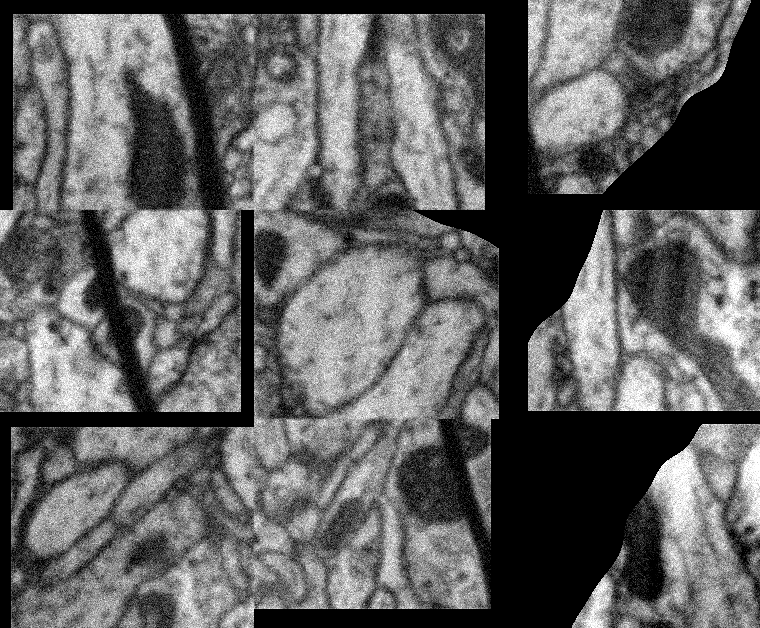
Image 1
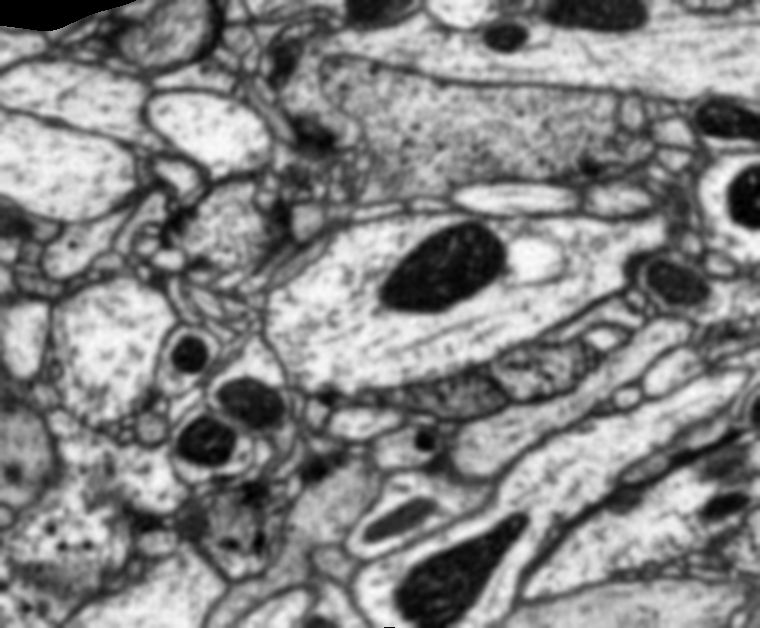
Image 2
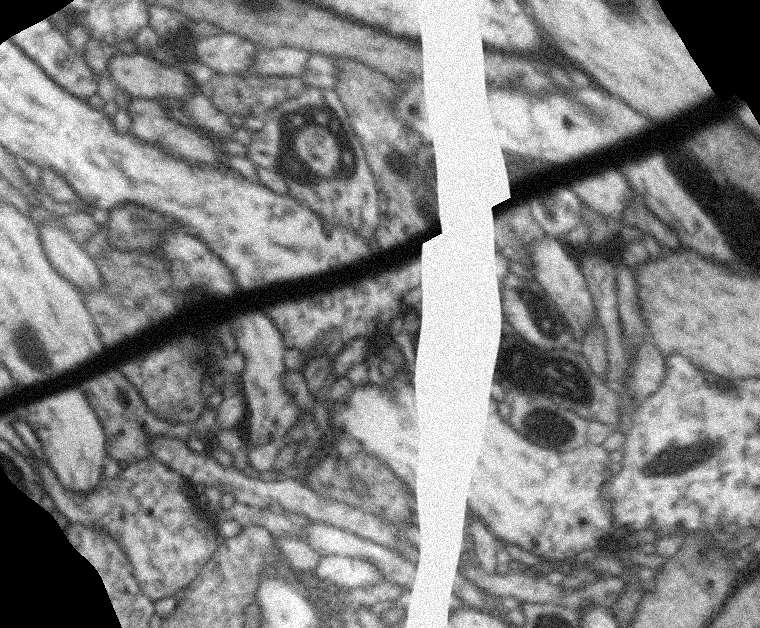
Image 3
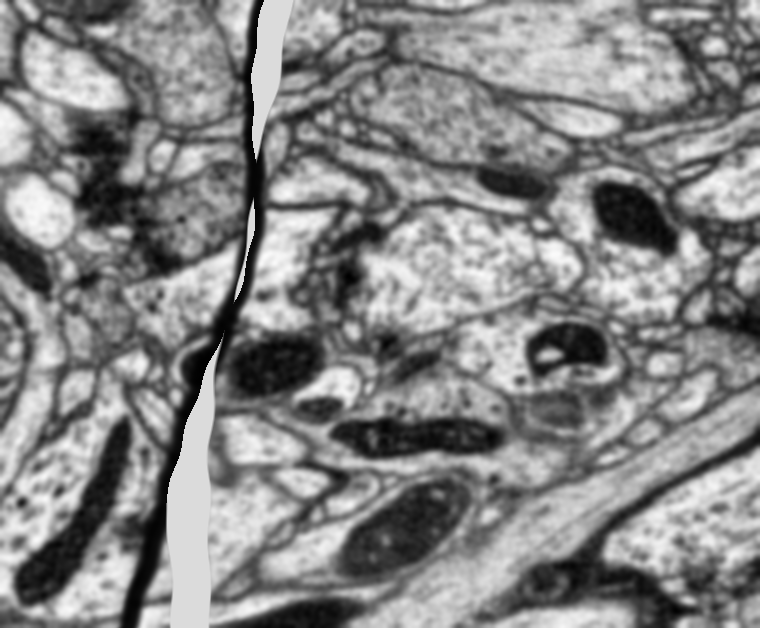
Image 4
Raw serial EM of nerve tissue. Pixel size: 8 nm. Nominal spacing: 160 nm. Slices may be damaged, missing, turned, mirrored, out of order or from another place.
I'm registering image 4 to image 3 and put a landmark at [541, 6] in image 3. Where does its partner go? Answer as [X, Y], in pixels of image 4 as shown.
[594, 600]

